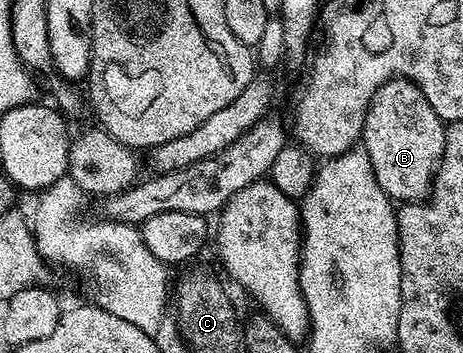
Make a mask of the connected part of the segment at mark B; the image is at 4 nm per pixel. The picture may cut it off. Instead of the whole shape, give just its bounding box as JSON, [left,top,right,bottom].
[361,79,446,203]

